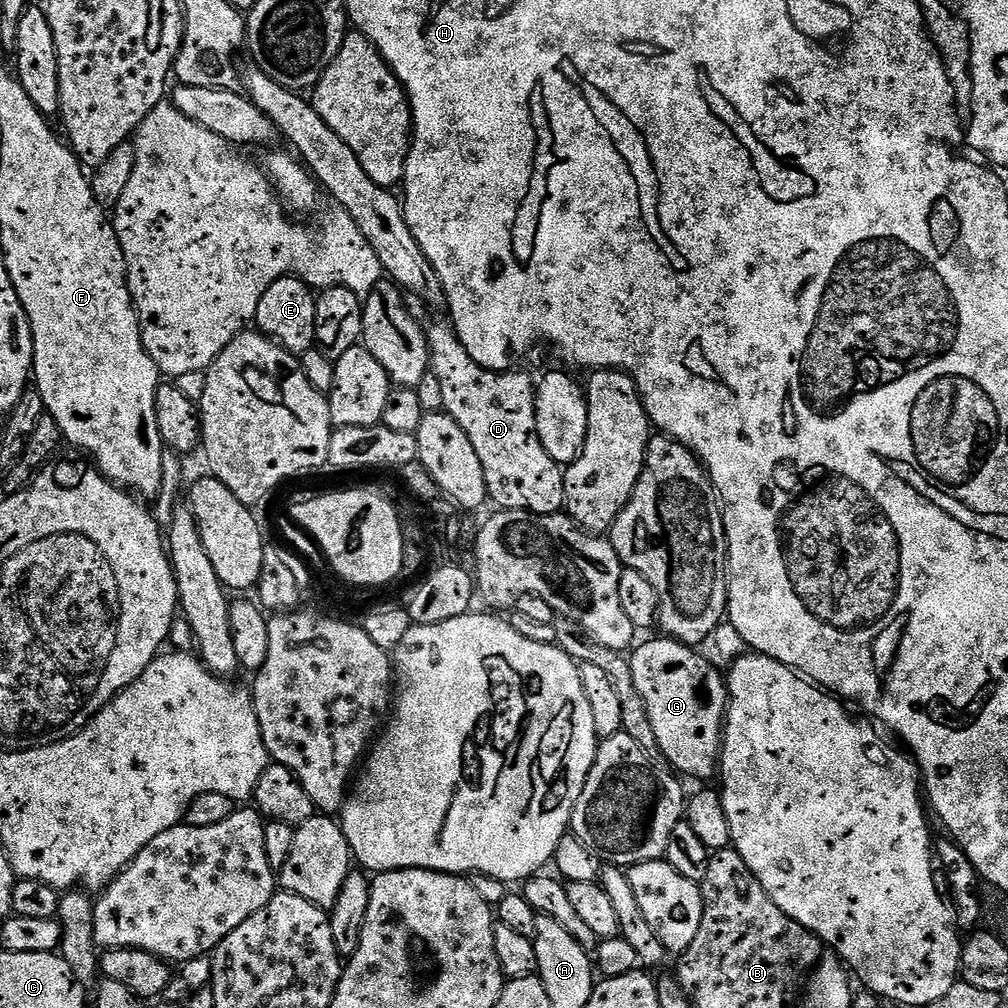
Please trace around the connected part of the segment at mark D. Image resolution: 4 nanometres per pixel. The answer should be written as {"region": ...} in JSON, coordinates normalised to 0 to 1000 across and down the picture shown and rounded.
{"region":[[[447,320],[433,321],[424,326],[427,352],[427,367],[438,379],[438,399],[440,408],[458,427],[462,427],[462,435],[466,435],[466,442],[470,442],[470,450],[474,450],[474,458],[478,458],[478,470],[482,474],[484,496],[492,499],[491,503],[506,508],[529,508],[530,510],[553,510],[560,503],[560,469],[557,461],[539,445],[531,426],[530,377],[517,367],[507,369],[491,369],[482,367],[462,351],[462,343],[456,341],[452,327]]]}

